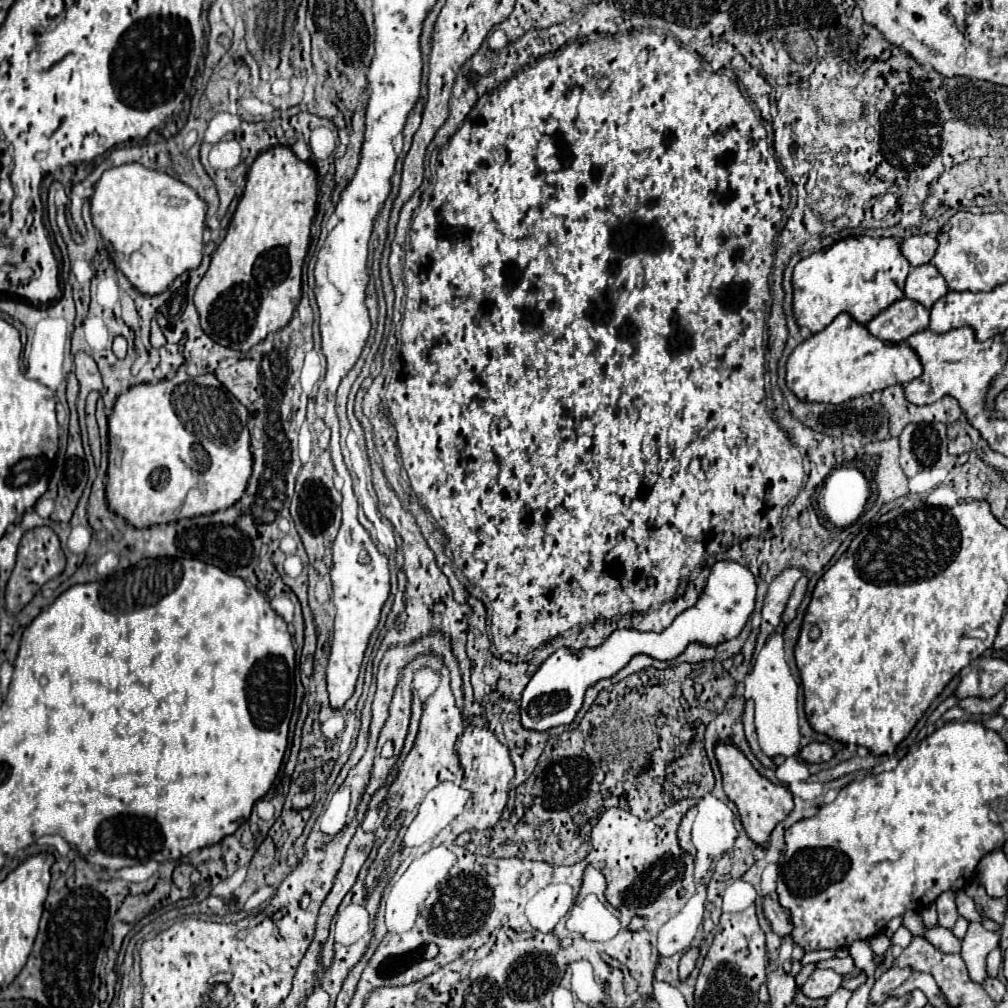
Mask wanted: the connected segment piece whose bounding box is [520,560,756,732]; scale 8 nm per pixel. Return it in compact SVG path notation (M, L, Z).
M722 560L710 568L710 574L706 578L698 602L692 608L680 612L664 632L656 634L624 628L614 630L608 636L608 640L598 648L582 648L582 650L558 648L530 678L528 686L522 692L520 698L522 726L526 730L544 732L560 724L570 724L576 712L582 708L586 688L602 678L612 678L636 654L646 654L656 660L672 660L680 656L688 644L698 642L714 648L726 640L736 638L754 610L754 598L756 598L756 582L752 572L746 566L740 566L738 562Z

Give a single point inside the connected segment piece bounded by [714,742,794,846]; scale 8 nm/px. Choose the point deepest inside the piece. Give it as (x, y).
(761, 805)

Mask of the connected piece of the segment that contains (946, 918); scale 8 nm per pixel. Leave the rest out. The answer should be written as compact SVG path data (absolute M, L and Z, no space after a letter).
M944 892L942 896L938 896L936 906L938 906L938 924L952 930L954 924L956 924L956 918L958 918L954 892Z

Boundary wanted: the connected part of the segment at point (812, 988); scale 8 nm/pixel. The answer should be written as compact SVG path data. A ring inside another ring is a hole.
M814 970L810 974L810 978L806 980L806 984L802 986L804 996L808 998L824 998L824 996L832 996L838 988L840 988L842 976L836 974L834 970Z

